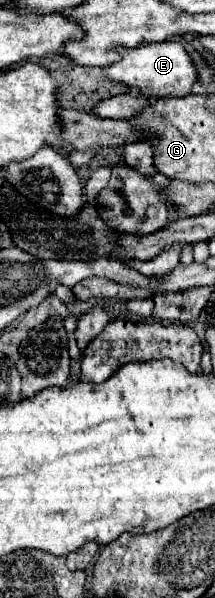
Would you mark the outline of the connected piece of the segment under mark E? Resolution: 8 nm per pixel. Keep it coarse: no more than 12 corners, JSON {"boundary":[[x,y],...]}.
{"boundary":[[180,43],[118,47],[104,77],[146,97],[186,97],[198,81]]}

